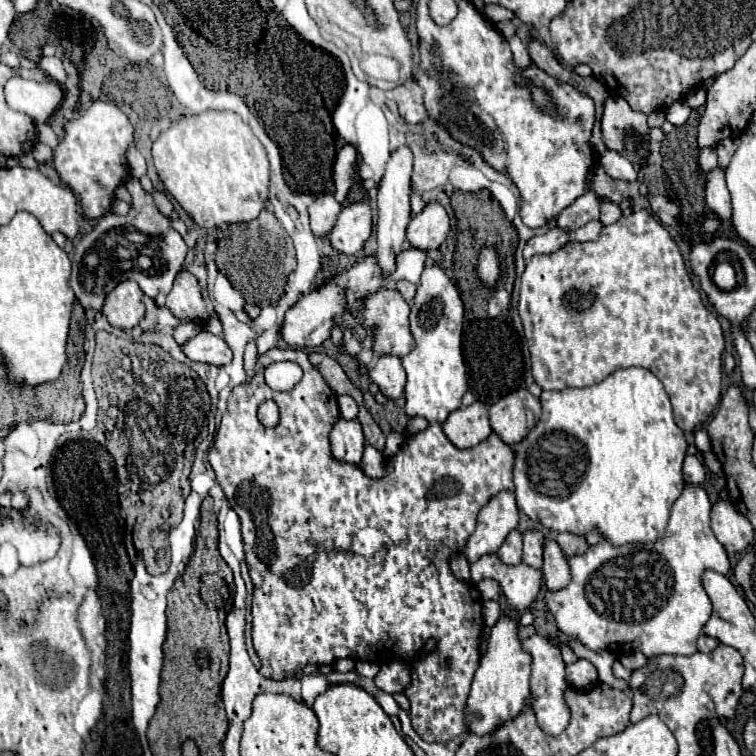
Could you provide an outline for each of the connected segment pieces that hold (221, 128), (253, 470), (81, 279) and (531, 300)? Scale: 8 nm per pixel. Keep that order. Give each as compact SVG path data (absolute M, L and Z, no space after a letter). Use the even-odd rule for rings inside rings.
M204 112L176 120L154 140L152 156L166 190L202 228L252 222L268 202L266 150L234 112Z
M272 348L264 352L258 358L256 374L248 384L240 384L232 390L228 398L228 408L222 416L220 430L216 434L214 446L208 452L208 460L212 464L212 470L216 472L216 478L230 502L230 506L236 510L242 522L242 538L244 538L244 552L246 552L246 564L248 572L254 584L254 600L252 600L252 640L254 650L262 662L260 672L268 678L284 678L294 676L300 672L306 664L332 664L340 658L352 658L352 660L368 660L382 664L392 658L404 658L404 662L410 666L410 686L404 690L404 696L410 700L410 720L412 728L420 734L426 742L448 742L452 738L462 736L468 732L466 724L466 700L470 694L472 676L480 664L480 642L482 642L482 630L484 630L484 616L482 616L482 600L480 592L472 582L458 580L450 570L450 556L460 554L466 548L468 538L472 536L476 528L476 514L478 510L500 490L514 490L512 482L512 470L514 470L514 452L508 444L500 442L500 438L492 432L490 438L480 442L478 446L470 450L458 450L452 446L452 442L442 432L440 424L430 424L424 432L418 432L414 436L408 436L398 454L386 458L386 474L382 478L368 478L356 464L348 464L344 460L336 460L330 452L329 434L332 426L340 416L336 392L326 384L326 380L320 376L316 366L308 360L308 354L294 348ZM278 360L292 360L302 366L304 376L302 380L288 392L276 392L264 382L264 370L266 364L278 362ZM264 400L274 400L280 410L280 424L276 428L264 428L258 420L258 406ZM428 638L436 640L436 650L428 652L428 660L418 660L420 652ZM444 660L452 660L450 666L444 666Z
M128 176L124 180L124 186L132 194L130 212L126 216L118 216L114 212L106 214L98 220L90 234L82 236L82 240L74 248L70 288L86 310L100 310L106 294L124 280L134 280L152 300L162 298L172 290L172 282L184 266L188 246L172 228L170 218L158 210L152 194L146 192L134 176ZM118 262L132 262L132 266L124 270Z
M636 210L630 216L620 216L618 222L614 222L610 226L604 226L602 232L600 232L600 238L594 240L594 242L570 242L570 244L558 248L556 252L534 256L526 264L526 270L522 274L518 313L520 320L522 320L522 326L524 326L524 336L526 336L526 342L528 342L530 358L532 358L532 374L534 374L536 384L542 390L562 392L562 390L568 390L568 388L584 388L584 386L592 386L592 384L602 382L612 372L622 370L622 368L632 368L632 366L646 368L664 384L666 394L668 394L668 398L672 402L672 408L674 408L674 422L684 432L694 432L698 426L702 426L712 416L714 408L720 402L720 394L722 394L722 352L724 352L722 326L720 326L716 314L704 306L700 292L694 290L694 284L692 284L692 280L686 272L684 258L682 258L678 246L672 242L670 234L664 230L664 226L646 210Z

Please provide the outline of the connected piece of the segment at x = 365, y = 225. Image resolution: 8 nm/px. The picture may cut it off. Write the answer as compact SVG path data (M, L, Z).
M356 202L342 208L334 230L330 232L330 242L334 250L354 256L362 252L364 242L372 234L372 208L368 202Z

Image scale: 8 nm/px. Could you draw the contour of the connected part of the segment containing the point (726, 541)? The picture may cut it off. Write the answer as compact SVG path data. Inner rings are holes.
M718 500L712 506L712 532L716 540L724 546L726 554L746 550L754 542L754 528L746 516L742 516L730 502Z

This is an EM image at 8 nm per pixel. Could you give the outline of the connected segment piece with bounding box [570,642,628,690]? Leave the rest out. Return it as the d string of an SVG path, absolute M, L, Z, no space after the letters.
M570 642L570 648L576 652L578 658L584 658L584 660L588 660L596 666L599 682L604 682L604 684L608 684L616 690L628 690L628 682L616 678L614 672L612 672L612 664L616 662L616 656L612 652L608 652L608 650L590 650L582 642Z

